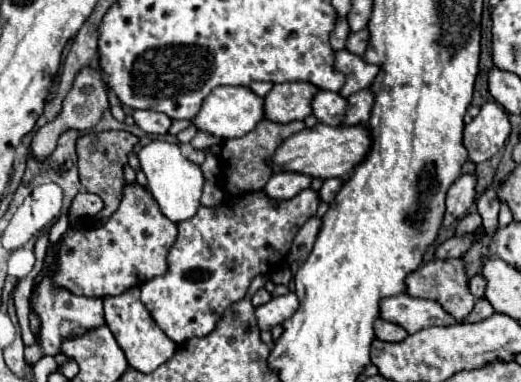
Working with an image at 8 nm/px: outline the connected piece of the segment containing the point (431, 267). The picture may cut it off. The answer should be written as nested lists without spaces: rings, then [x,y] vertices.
[[[461,257],[459,259],[433,259],[433,261],[421,265],[415,273],[411,273],[405,283],[407,283],[407,293],[411,297],[439,301],[443,305],[443,309],[449,311],[455,319],[467,317],[475,305],[475,297],[469,291],[469,279],[467,279],[465,263]]]

